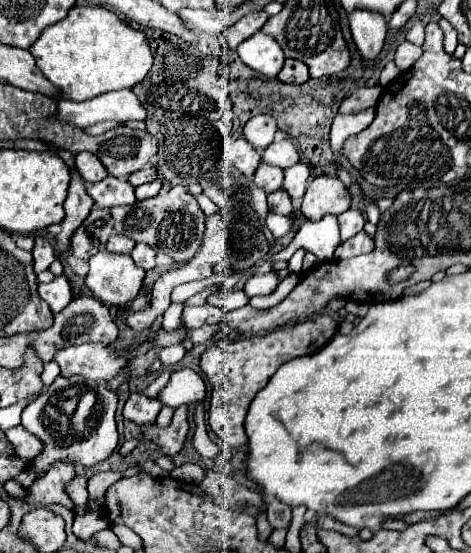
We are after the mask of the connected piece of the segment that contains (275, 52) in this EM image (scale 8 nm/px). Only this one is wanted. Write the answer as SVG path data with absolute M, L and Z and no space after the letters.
M258 31L250 39L242 41L240 47L236 49L244 65L250 69L266 75L266 77L276 77L282 67L284 67L284 53L282 47L278 47L276 39L270 35Z

